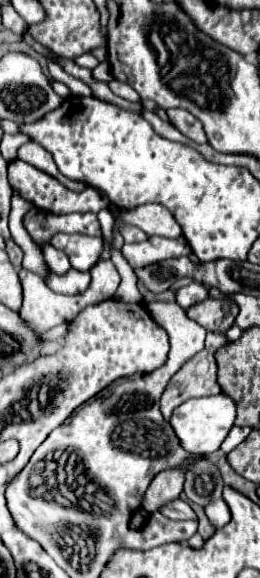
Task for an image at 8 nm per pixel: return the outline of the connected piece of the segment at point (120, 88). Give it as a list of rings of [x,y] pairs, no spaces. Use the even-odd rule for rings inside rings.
[[[112,79],[110,83],[108,83],[108,87],[112,89],[112,93],[114,95],[118,95],[118,97],[122,97],[122,99],[126,99],[126,101],[130,101],[130,103],[138,103],[140,105],[140,95],[130,87],[130,85],[126,85],[126,83],[120,83],[120,81],[116,81],[116,79]]]

